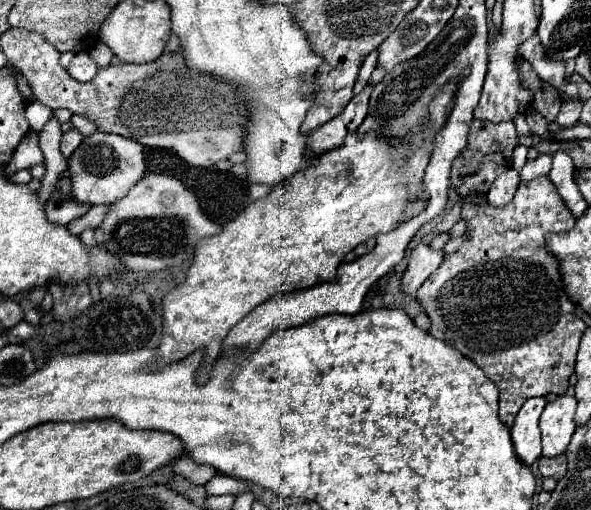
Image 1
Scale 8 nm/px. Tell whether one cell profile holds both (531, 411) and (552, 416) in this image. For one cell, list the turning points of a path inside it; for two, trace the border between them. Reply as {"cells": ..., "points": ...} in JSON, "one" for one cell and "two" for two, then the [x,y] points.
{"cells":"two","points":[[542,456],[542,433],[539,427],[539,421],[543,409],[545,408],[545,405],[548,403]]}

